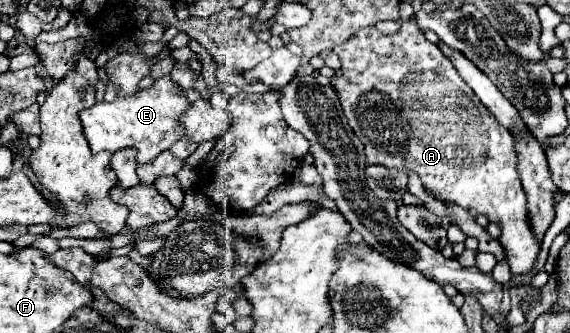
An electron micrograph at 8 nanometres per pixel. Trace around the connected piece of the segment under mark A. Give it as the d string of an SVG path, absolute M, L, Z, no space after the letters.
M406 19L402 27L390 37L380 35L374 27L366 27L364 31L356 33L350 41L336 45L334 53L340 57L342 73L330 83L340 97L342 111L350 127L364 143L366 161L372 165L378 163L384 167L394 167L406 175L416 173L422 179L424 191L430 197L442 203L464 207L466 211L474 209L476 213L486 215L488 221L500 225L500 243L504 245L504 251L508 255L512 277L520 277L522 287L528 293L528 297L520 303L522 313L528 315L528 311L538 303L540 295L540 289L532 285L532 271L538 261L540 239L534 235L530 227L526 193L516 171L518 153L514 149L512 135L492 119L488 109L480 103L480 99L476 99L474 91L460 79L452 63L438 49L438 45L430 43L424 37L424 33L412 23L412 19Z

